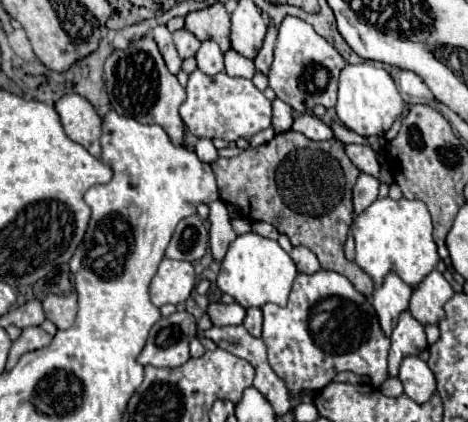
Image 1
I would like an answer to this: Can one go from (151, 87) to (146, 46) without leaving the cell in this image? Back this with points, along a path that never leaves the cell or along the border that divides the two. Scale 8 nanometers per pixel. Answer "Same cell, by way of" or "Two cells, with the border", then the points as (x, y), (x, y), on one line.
Same cell, by way of (133, 52)

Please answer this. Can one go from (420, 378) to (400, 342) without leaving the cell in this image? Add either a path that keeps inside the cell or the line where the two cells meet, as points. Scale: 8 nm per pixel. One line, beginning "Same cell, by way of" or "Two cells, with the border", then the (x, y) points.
Two cells, with the border (398, 376), (398, 370), (401, 361), (405, 357), (408, 357), (412, 354), (418, 356)

